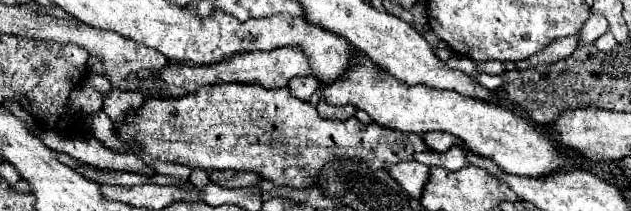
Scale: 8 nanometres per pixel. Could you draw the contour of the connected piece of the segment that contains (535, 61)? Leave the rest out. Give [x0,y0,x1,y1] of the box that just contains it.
[516,36,578,70]

